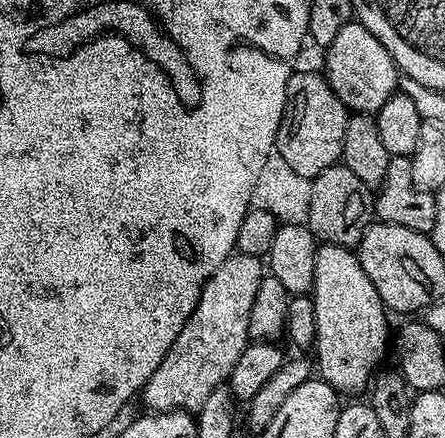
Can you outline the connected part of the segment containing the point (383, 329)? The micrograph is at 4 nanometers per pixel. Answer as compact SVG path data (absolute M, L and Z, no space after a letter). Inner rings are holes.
M321 244L317 247L315 256L315 280L311 297L315 304L315 326L317 328L317 350L316 369L320 377L332 384L334 390L353 394L356 390L363 391L372 383L374 375L377 374L380 362L385 358L385 349L391 346L391 330L389 334L389 318L383 300L379 292L375 292L375 284L363 272L361 259L350 247L330 246Z

